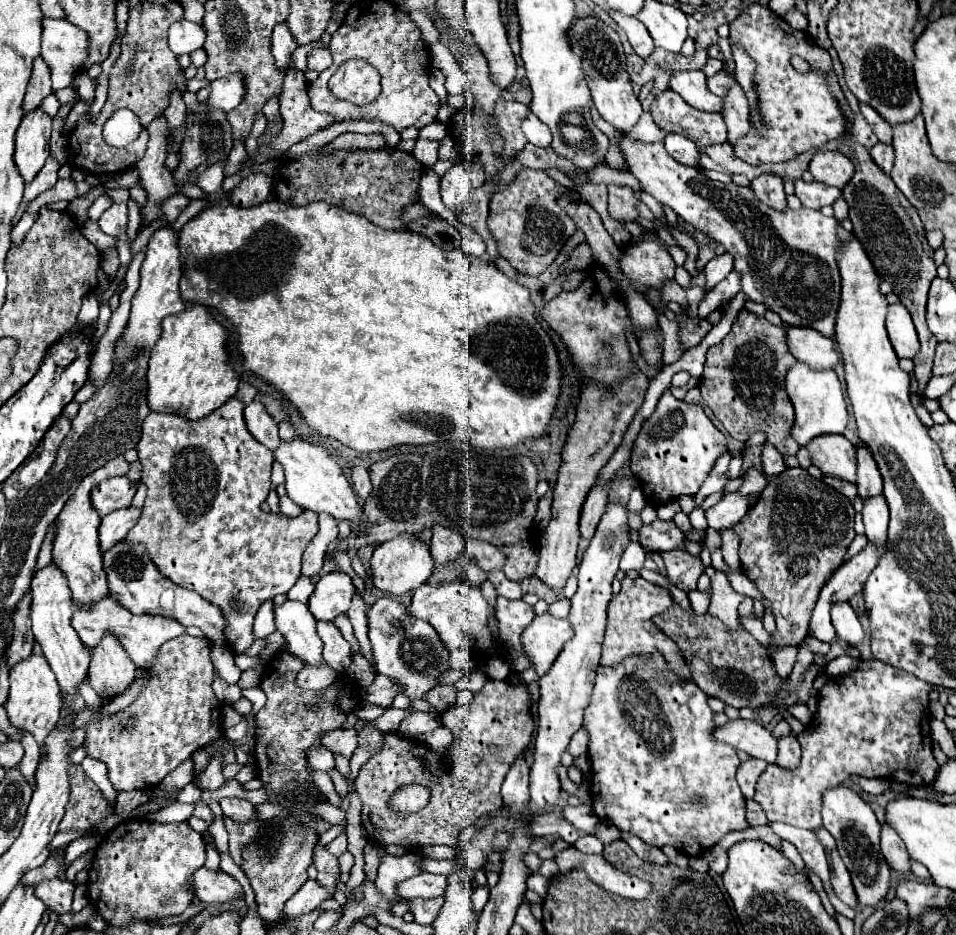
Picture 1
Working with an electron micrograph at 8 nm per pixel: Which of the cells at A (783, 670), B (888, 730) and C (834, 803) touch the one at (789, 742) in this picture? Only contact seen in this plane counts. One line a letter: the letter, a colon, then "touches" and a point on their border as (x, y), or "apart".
A: apart
B: touches (800, 758)
C: apart

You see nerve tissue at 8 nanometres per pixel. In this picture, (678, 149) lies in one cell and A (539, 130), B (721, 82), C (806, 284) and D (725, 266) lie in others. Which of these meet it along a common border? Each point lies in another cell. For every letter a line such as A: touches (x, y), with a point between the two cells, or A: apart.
A: apart
B: apart
C: touches (678, 161)
D: apart

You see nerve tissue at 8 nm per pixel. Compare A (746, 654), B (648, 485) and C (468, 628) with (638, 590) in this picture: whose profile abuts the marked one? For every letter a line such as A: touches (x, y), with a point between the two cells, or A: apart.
A: touches (672, 639)
B: apart
C: apart

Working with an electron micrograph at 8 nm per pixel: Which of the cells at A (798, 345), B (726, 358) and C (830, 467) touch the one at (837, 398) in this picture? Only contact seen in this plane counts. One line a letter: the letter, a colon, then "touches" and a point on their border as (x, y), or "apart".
A: touches (813, 368)
B: touches (791, 403)
C: touches (820, 436)

